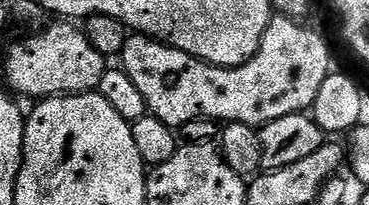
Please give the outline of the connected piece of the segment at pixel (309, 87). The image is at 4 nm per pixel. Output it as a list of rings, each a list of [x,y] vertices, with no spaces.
[[[271,18],[260,41],[260,49],[239,67],[214,67],[180,49],[169,47],[167,43],[159,43],[148,35],[134,33],[124,45],[120,67],[128,73],[128,77],[132,77],[136,89],[144,93],[149,114],[164,121],[171,129],[180,129],[193,119],[216,119],[261,128],[263,123],[271,123],[285,115],[296,115],[313,108],[316,93],[320,93],[320,85],[324,85],[324,81],[332,73],[330,47],[326,44],[325,37],[310,27],[302,26],[306,25],[296,19]]]

